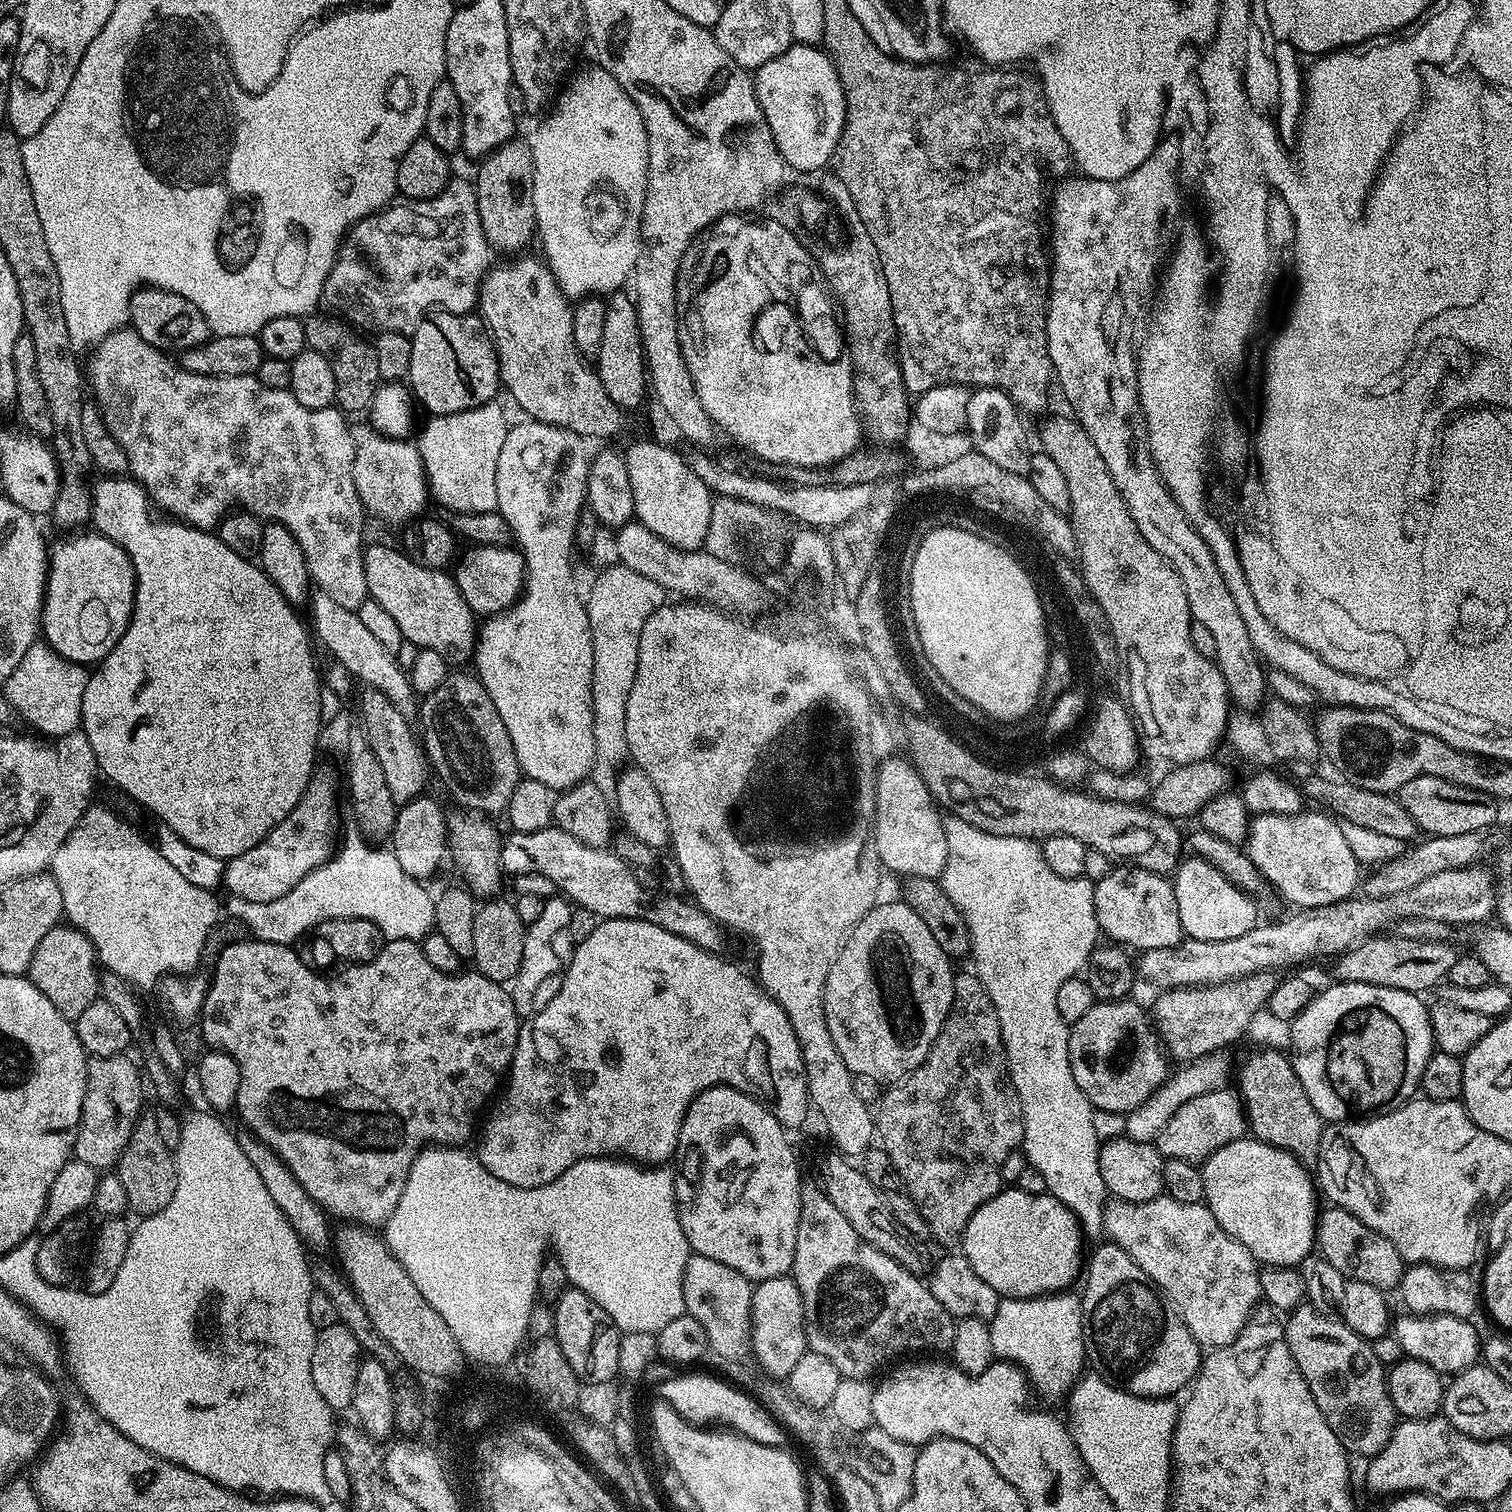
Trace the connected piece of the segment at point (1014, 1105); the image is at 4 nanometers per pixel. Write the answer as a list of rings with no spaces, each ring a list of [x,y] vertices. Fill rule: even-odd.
[[[975,971],[955,973],[952,1013],[932,1049],[913,1072],[885,1092],[888,1093],[880,1100],[880,1112],[878,1108],[879,1143],[890,1154],[899,1183],[912,1195],[922,1218],[926,1218],[931,1239],[959,1245],[966,1222],[1002,1190],[1000,1167],[1006,1162],[1006,1154],[1017,1151],[1024,1142],[1024,1115],[1008,1073],[994,1002],[990,1002],[990,994],[986,994],[986,986],[982,986]]]

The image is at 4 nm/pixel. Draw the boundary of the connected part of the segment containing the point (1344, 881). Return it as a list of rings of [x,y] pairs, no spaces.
[[[1305,810],[1298,815],[1255,815],[1249,821],[1248,839],[1244,843],[1245,852],[1265,881],[1271,887],[1273,885],[1286,901],[1302,910],[1324,908],[1349,899],[1360,882],[1360,863],[1342,835],[1341,823],[1323,811],[1316,811]]]

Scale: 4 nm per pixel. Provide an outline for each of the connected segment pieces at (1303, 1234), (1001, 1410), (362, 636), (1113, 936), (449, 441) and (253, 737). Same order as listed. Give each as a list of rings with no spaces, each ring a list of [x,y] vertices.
[[[1255,1138],[1235,1140],[1222,1146],[1202,1164],[1204,1183],[1204,1203],[1218,1218],[1218,1226],[1230,1234],[1261,1265],[1291,1268],[1303,1265],[1313,1255],[1318,1227],[1318,1207],[1316,1208],[1316,1188],[1307,1167],[1286,1150],[1270,1146]]]
[[[916,1358],[911,1362],[904,1362],[896,1367],[891,1369],[893,1372],[890,1373],[881,1384],[877,1383],[874,1387],[874,1424],[875,1427],[886,1430],[886,1434],[890,1434],[890,1438],[898,1438],[898,1442],[923,1446],[927,1444],[929,1440],[951,1438],[974,1445],[979,1452],[986,1454],[986,1458],[990,1458],[990,1462],[1004,1460],[1004,1452],[1008,1452],[1008,1448],[1012,1448],[1012,1444],[1020,1444],[1020,1436],[1024,1436],[1024,1416],[1032,1416],[1037,1411],[1035,1407],[1020,1405],[1026,1403],[1028,1400],[1030,1381],[1027,1372],[1018,1364],[1013,1364],[1011,1362],[994,1362],[985,1372],[979,1372],[976,1376],[968,1375],[968,1373],[963,1372],[956,1363],[949,1362],[944,1358]]]
[[[320,589],[311,593],[309,606],[310,616],[314,622],[313,631],[316,630],[321,642],[333,655],[331,657],[344,665],[353,679],[359,683],[362,681],[367,687],[378,688],[407,720],[415,721],[418,716],[418,702],[405,669],[398,667],[395,655],[383,649],[383,645],[375,640],[371,631],[363,625],[359,613],[347,610],[346,606],[339,605],[330,594]]]
[[[1116,866],[1112,872],[1094,884],[1094,910],[1100,923],[1101,933],[1109,941],[1135,950],[1158,950],[1180,943],[1184,927],[1178,918],[1178,902],[1174,898],[1171,879],[1150,870],[1135,866]]]
[[[499,403],[483,404],[465,412],[455,412],[445,416],[432,416],[429,424],[420,432],[418,447],[424,463],[424,475],[428,477],[428,490],[433,501],[453,512],[494,512],[496,511],[496,491],[494,490],[494,470],[501,467],[504,443],[510,427],[510,419],[499,408]]]
[[[112,474],[107,478],[100,478],[104,480],[100,480],[97,484],[94,484],[92,488],[92,519],[90,524],[100,535],[109,536],[123,552],[128,553],[136,571],[136,600],[132,603],[132,617],[122,634],[122,638],[118,638],[114,650],[110,650],[110,654],[106,654],[106,658],[95,665],[94,671],[89,675],[86,682],[86,694],[82,694],[82,718],[80,719],[82,731],[86,734],[86,738],[90,738],[90,746],[94,750],[97,769],[103,775],[105,772],[130,799],[137,800],[144,808],[149,808],[160,819],[159,823],[165,828],[174,830],[174,834],[178,834],[178,838],[186,838],[186,842],[190,842],[190,846],[194,846],[198,850],[206,850],[206,854],[214,854],[214,858],[222,858],[227,862],[238,858],[238,854],[246,854],[246,850],[254,850],[254,846],[258,846],[258,842],[262,842],[266,838],[266,834],[270,834],[270,830],[274,830],[274,826],[278,826],[278,822],[282,822],[282,818],[286,818],[286,814],[290,814],[290,810],[294,810],[294,806],[298,806],[302,794],[308,788],[308,783],[312,781],[312,777],[317,771],[316,752],[318,753],[322,727],[322,715],[320,716],[322,676],[318,670],[316,673],[316,660],[312,657],[311,646],[308,645],[308,634],[310,636],[310,632],[308,628],[307,630],[304,629],[304,624],[300,621],[299,614],[296,613],[299,611],[280,593],[278,586],[274,586],[274,582],[270,582],[268,575],[260,569],[259,563],[234,554],[234,550],[230,550],[230,546],[226,546],[226,542],[222,542],[215,531],[191,528],[189,524],[185,524],[175,518],[160,518],[164,520],[155,520],[152,517],[154,505],[148,499],[148,491],[137,480],[131,478],[125,478],[123,480],[124,478],[123,475]]]

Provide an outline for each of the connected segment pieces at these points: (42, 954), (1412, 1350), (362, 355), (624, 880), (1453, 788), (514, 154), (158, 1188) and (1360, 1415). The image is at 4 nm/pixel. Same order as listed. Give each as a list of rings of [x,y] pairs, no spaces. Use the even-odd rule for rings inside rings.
[[[64,922],[51,928],[42,937],[42,942],[38,942],[26,975],[30,983],[38,986],[38,990],[54,1002],[54,1010],[73,1022],[80,1017],[82,1010],[86,1010],[86,1006],[90,1006],[90,1002],[98,999],[100,972],[94,946],[86,934]]]
[[[1397,1315],[1394,1320],[1394,1334],[1402,1342],[1405,1357],[1426,1362],[1442,1374],[1465,1372],[1478,1363],[1482,1356],[1482,1336],[1476,1333],[1471,1319],[1463,1316],[1417,1316]]]
[[[312,314],[304,320],[306,342],[311,351],[322,354],[322,358],[326,358],[326,362],[330,362],[330,371],[334,374],[334,386],[336,387],[335,407],[345,414],[367,413],[371,409],[374,394],[382,383],[378,374],[378,358],[375,347],[369,341],[367,344],[363,340],[365,337],[343,319],[332,314],[320,315]]]
[[[549,826],[542,830],[534,830],[533,832],[512,832],[511,834],[505,835],[501,846],[500,867],[512,878],[521,876],[522,874],[546,874],[546,878],[550,878],[550,882],[554,882],[557,889],[559,889],[559,891],[563,893],[573,905],[590,910],[598,918],[603,918],[605,920],[641,920],[642,922],[654,922],[654,926],[662,926],[662,930],[670,930],[670,934],[678,934],[678,938],[686,938],[690,942],[694,942],[694,946],[705,948],[708,952],[719,953],[721,951],[720,932],[722,933],[722,925],[720,925],[710,914],[706,914],[706,910],[699,908],[695,900],[689,898],[687,895],[684,895],[685,897],[667,896],[664,892],[660,892],[655,896],[655,894],[652,893],[638,877],[636,877],[639,876],[637,869],[633,868],[632,865],[627,864],[622,858],[618,858],[615,852],[608,848],[591,848],[590,846],[586,846],[582,842],[578,842],[578,838],[574,838],[574,834],[566,834],[566,830],[562,830],[561,828]]]
[[[1429,775],[1414,778],[1400,788],[1396,797],[1414,820],[1417,829],[1431,836],[1453,837],[1457,834],[1481,832],[1493,827],[1497,821],[1495,818],[1499,805],[1495,798],[1477,788],[1466,790],[1442,778]]]
[[[513,138],[479,161],[474,187],[478,218],[488,239],[489,249],[504,254],[520,254],[537,235],[534,214],[534,154],[527,139]]]
[[[141,1115],[130,1134],[130,1142],[126,1142],[126,1146],[122,1150],[120,1161],[114,1166],[115,1175],[122,1178],[122,1187],[126,1189],[129,1209],[133,1213],[136,1211],[137,1217],[140,1218],[152,1216],[158,1210],[162,1210],[166,1206],[166,1202],[170,1202],[170,1198],[174,1198],[176,1189],[176,1157],[174,1152],[167,1149],[165,1143],[161,1141],[155,1120],[155,1115]]]
[[[1307,1302],[1287,1313],[1283,1325],[1286,1346],[1290,1346],[1290,1354],[1298,1370],[1302,1370],[1302,1378],[1306,1378],[1306,1386],[1310,1386],[1310,1394],[1314,1394],[1318,1410],[1322,1410],[1326,1422],[1330,1422],[1330,1430],[1338,1434],[1338,1442],[1342,1442],[1342,1446],[1353,1457],[1377,1456],[1386,1442],[1390,1442],[1398,1423],[1398,1415],[1388,1393],[1386,1365],[1378,1362],[1371,1343],[1354,1334],[1354,1330],[1350,1330],[1350,1326],[1346,1326],[1343,1320],[1327,1312],[1320,1312]]]

